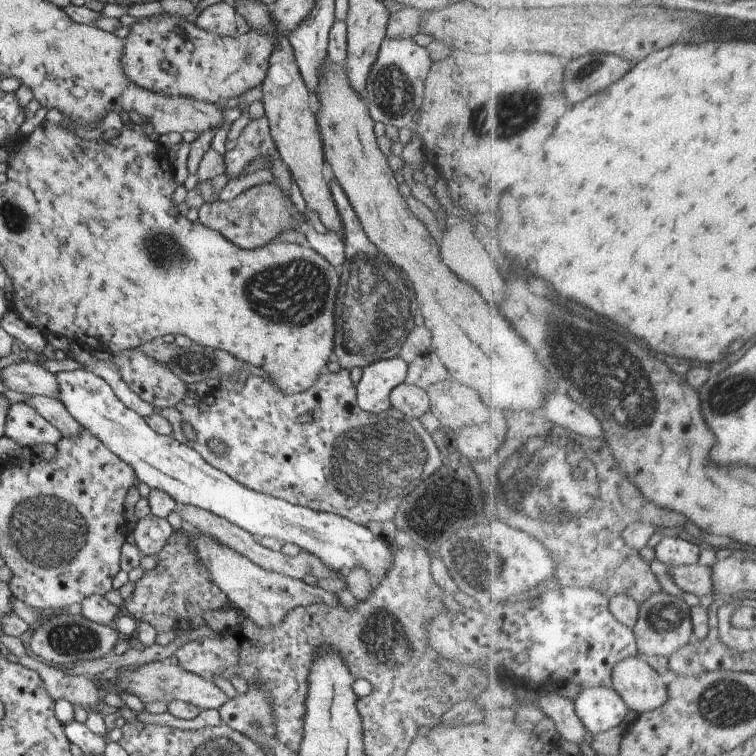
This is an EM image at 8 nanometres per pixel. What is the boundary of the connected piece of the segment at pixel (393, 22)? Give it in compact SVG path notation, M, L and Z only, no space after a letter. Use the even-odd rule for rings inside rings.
M409 6L402 7L397 12L387 16L384 38L409 40L422 30L420 27L421 20L422 11Z

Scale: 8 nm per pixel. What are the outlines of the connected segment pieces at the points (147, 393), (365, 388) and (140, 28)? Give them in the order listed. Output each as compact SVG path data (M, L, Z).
M126 349L112 355L112 362L117 366L119 376L127 384L127 388L151 406L157 406L157 408L176 406L185 398L185 394L191 391L191 387L181 382L174 369L167 368L165 364L159 364L157 360L151 356L145 356L139 350Z
M399 357L367 364L355 390L357 408L372 415L388 411L389 392L404 383L406 369L407 363Z
M163 14L141 17L129 26L129 34L123 39L121 68L127 80L139 88L163 96L189 96L193 100L222 106L227 98L235 98L237 94L261 85L273 48L275 38L259 34L253 28L236 37L220 37L199 30L184 18Z

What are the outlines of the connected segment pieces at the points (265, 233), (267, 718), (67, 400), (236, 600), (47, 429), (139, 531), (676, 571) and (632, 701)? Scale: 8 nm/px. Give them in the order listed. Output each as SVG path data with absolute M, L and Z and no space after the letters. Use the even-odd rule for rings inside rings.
M273 182L255 184L233 200L205 202L197 208L197 222L209 230L219 232L227 242L241 249L259 248L273 240L285 230L304 231L305 218L297 212L288 196L285 196Z
M247 684L246 692L227 699L218 714L223 724L249 738L265 754L273 752L275 724L263 684Z
M83 368L57 372L57 398L73 420L87 432L91 432L107 450L129 464L135 477L149 489L165 492L176 504L192 505L223 518L241 528L252 537L278 539L292 543L313 558L319 558L323 566L336 575L345 575L354 567L361 567L376 585L385 578L393 565L395 546L390 540L373 535L363 525L357 525L341 516L313 511L289 504L235 483L227 474L219 472L203 461L203 458L170 435L155 434L145 420L125 408L113 394L107 382Z
M193 530L195 538L189 544L195 552L195 558L209 572L209 580L213 582L229 598L229 603L241 610L244 618L259 628L273 628L285 618L289 610L304 607L305 604L323 603L327 606L339 605L335 593L325 592L320 587L304 584L286 575L267 572L259 568L232 549L225 547L215 538Z
M11 404L4 419L4 436L19 446L55 445L62 438L59 432L31 410L27 404Z
M150 513L137 520L135 528L131 531L134 546L140 555L153 556L163 548L165 540L169 538L172 529L165 519L152 516Z
M700 563L694 565L683 565L682 567L671 567L673 575L679 588L697 597L715 595L714 590L714 568L713 566Z
M644 656L629 657L615 668L613 688L641 715L659 710L668 699L668 681Z

